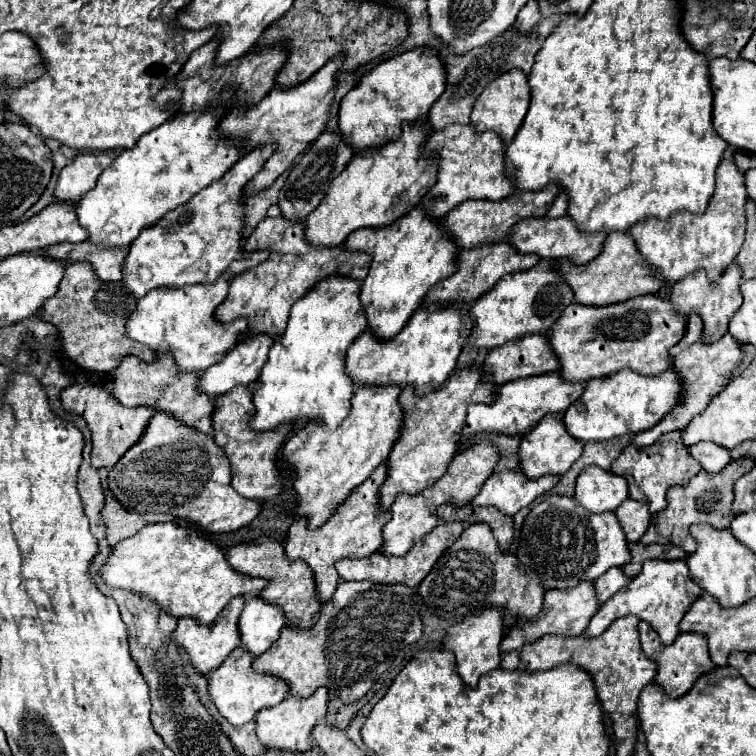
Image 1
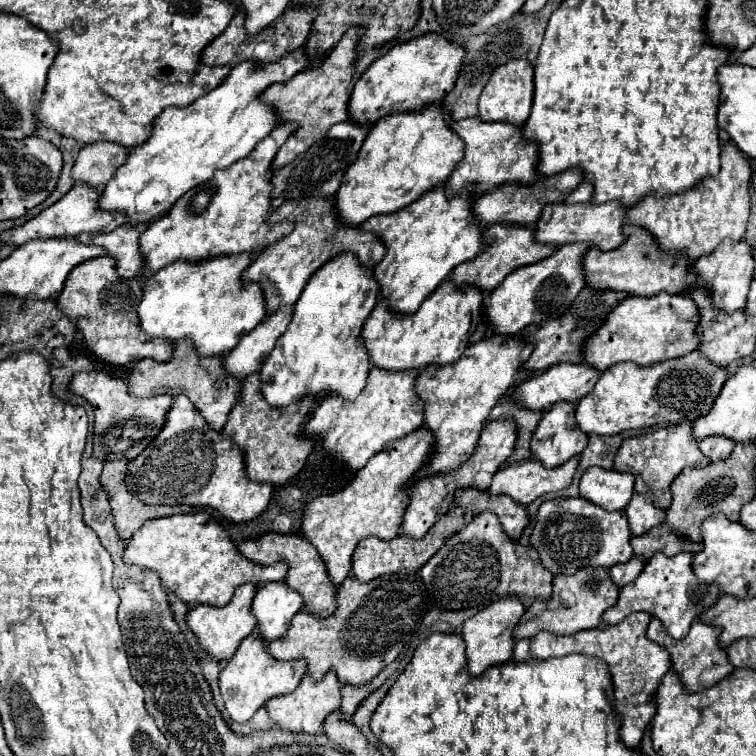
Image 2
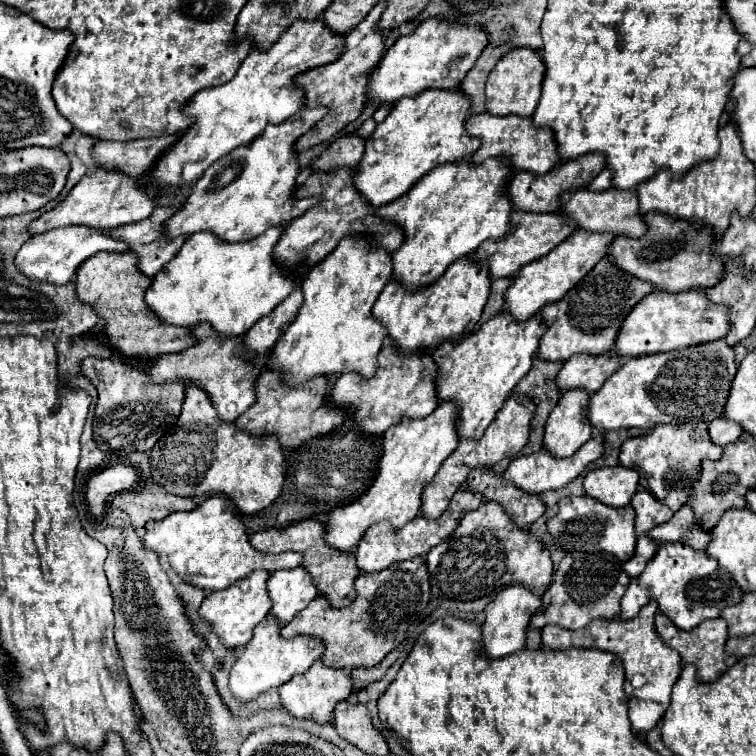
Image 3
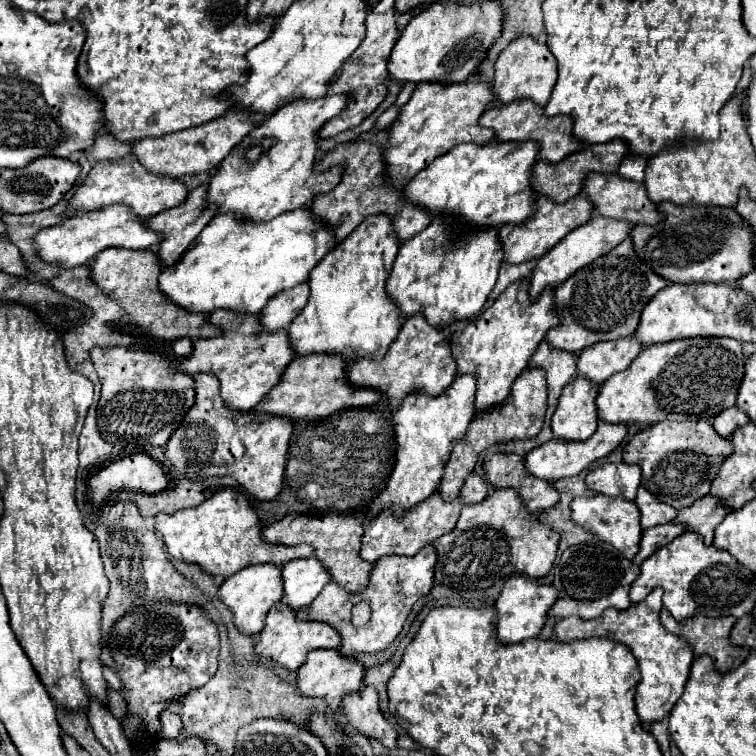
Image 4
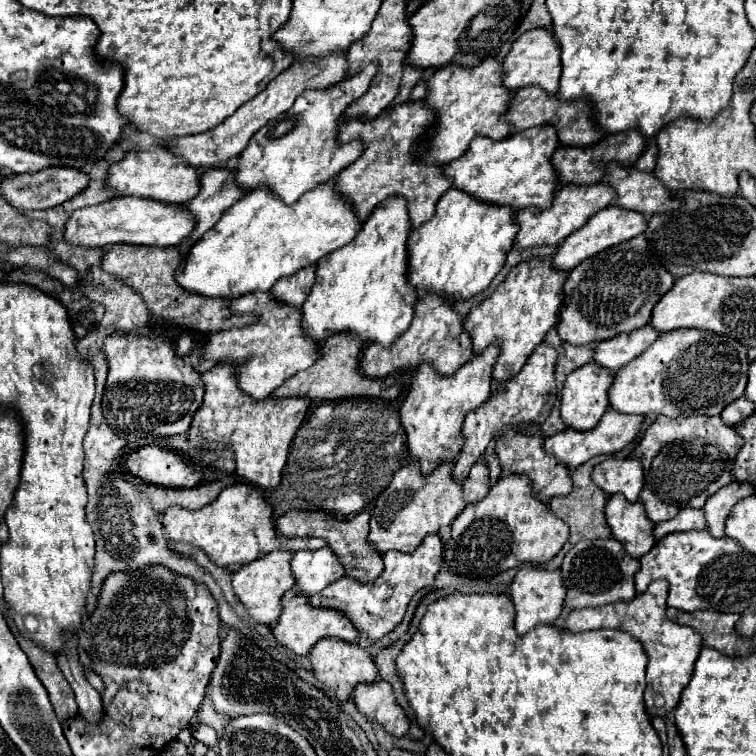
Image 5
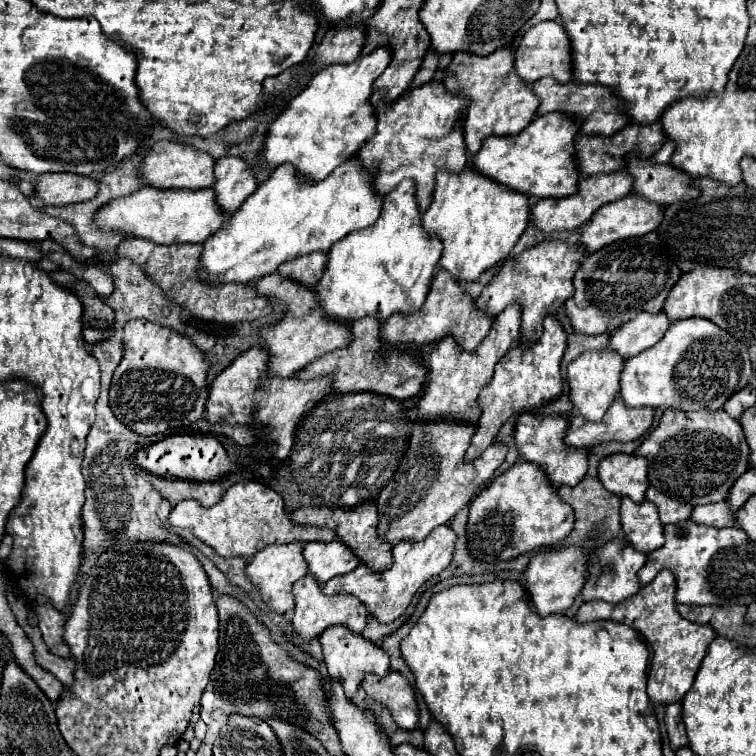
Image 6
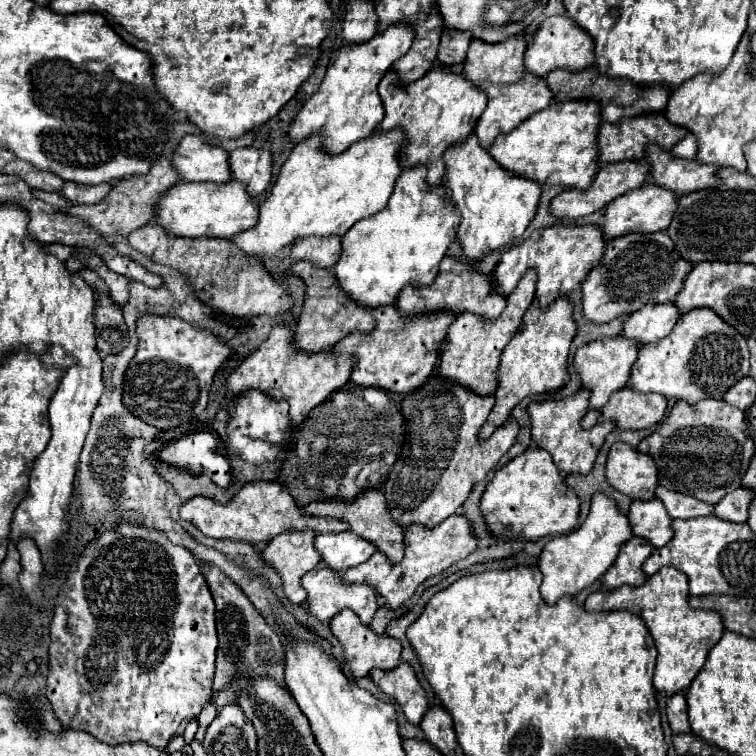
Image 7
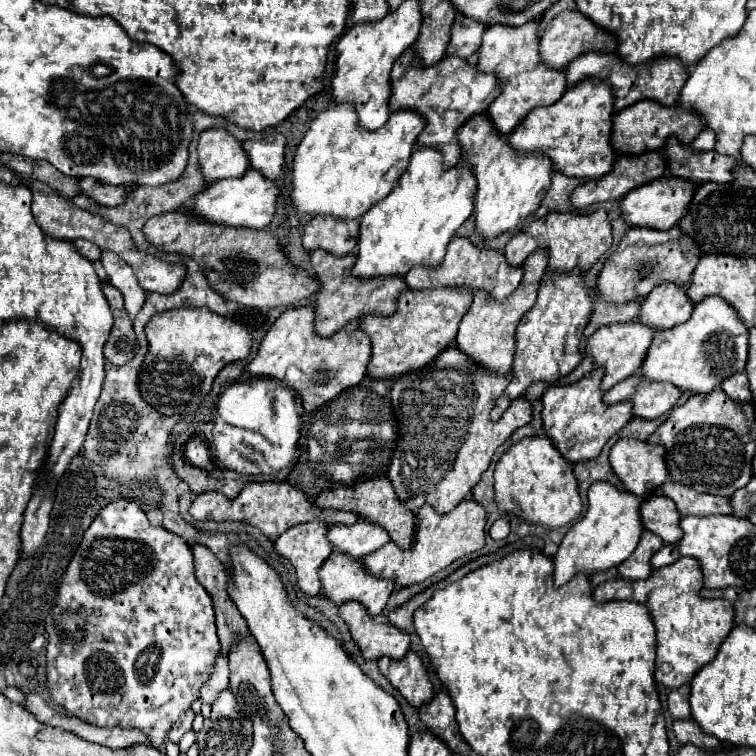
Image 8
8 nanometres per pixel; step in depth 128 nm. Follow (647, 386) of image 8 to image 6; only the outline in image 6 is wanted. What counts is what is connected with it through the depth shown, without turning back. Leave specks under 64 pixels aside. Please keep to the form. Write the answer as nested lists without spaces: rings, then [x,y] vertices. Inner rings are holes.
[[[616,398],[602,422],[588,422],[582,416],[574,416],[564,442],[566,446],[588,450],[606,442],[632,442],[652,426],[652,418],[654,408],[626,408],[624,402]]]

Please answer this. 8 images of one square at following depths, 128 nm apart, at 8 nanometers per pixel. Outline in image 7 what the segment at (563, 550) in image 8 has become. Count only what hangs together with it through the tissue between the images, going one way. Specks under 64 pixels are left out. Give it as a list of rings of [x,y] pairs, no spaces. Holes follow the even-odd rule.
[[[592,496],[592,506],[590,506],[590,514],[586,522],[578,530],[546,542],[540,554],[538,568],[544,576],[540,594],[544,602],[556,604],[564,596],[574,598],[580,590],[594,584],[612,566],[612,562],[618,556],[620,544],[628,540],[630,536],[632,536],[632,530],[630,530],[628,518],[616,508],[616,504],[612,504],[608,496]]]

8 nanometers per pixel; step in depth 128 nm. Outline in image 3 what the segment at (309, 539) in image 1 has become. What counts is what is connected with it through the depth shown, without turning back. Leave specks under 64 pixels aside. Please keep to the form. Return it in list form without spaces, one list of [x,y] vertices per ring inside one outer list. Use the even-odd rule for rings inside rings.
[[[438,404],[438,408],[424,420],[406,420],[404,426],[390,428],[380,442],[380,464],[370,488],[356,500],[340,504],[328,512],[324,540],[340,552],[352,552],[362,534],[376,522],[390,522],[394,530],[408,524],[420,510],[420,494],[430,484],[440,464],[458,446],[456,436],[456,408],[452,404]]]

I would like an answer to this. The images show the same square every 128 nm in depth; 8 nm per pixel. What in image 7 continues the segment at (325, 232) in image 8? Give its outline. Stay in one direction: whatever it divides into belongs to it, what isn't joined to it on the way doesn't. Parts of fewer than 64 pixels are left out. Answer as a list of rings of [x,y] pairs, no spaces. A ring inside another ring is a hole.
[[[300,240],[290,250],[294,262],[310,262],[316,268],[332,268],[340,258],[340,240]]]

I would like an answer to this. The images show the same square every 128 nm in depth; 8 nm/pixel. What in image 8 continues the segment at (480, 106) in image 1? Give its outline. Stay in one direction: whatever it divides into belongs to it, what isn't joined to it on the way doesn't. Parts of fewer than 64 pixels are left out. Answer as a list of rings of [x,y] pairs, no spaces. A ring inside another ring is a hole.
[[[564,10],[562,14],[558,14],[548,24],[544,36],[540,38],[540,60],[552,70],[564,68],[564,64],[572,62],[580,54],[602,52],[602,50],[612,52],[612,36],[608,36],[606,32],[600,32],[600,28],[596,28],[596,24],[592,24],[586,16],[580,16],[580,12],[576,12],[576,10]]]

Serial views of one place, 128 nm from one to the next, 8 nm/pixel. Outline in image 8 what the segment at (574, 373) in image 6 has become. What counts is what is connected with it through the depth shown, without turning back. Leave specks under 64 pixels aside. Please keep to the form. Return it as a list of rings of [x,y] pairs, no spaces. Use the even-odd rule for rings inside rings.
[[[628,322],[628,324],[604,326],[586,340],[584,352],[592,358],[596,368],[604,368],[604,378],[602,378],[602,386],[600,386],[602,392],[610,390],[614,384],[618,384],[620,380],[624,380],[640,370],[648,344],[652,342],[652,336],[654,336],[652,328],[644,328],[644,324],[640,324],[640,322]]]

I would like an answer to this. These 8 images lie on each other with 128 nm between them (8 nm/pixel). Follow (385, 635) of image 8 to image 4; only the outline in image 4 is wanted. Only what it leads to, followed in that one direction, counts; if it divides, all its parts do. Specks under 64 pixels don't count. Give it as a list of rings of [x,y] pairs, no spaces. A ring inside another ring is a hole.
[[[324,648],[320,652],[312,652],[312,656],[308,656],[308,660],[302,664],[302,668],[298,670],[296,686],[304,698],[320,698],[334,712],[334,710],[338,710],[338,706],[346,694],[352,694],[362,688],[362,676],[364,676],[364,668],[358,660],[354,660],[354,658],[348,660],[348,658],[340,656],[336,650]]]

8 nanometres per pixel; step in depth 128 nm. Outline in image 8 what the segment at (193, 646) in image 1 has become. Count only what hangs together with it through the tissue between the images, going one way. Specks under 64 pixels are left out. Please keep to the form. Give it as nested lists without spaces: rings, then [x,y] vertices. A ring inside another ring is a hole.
[[[304,522],[290,528],[274,542],[274,550],[294,566],[296,584],[306,596],[316,596],[320,592],[316,568],[320,568],[320,564],[332,554],[326,532],[326,524]]]

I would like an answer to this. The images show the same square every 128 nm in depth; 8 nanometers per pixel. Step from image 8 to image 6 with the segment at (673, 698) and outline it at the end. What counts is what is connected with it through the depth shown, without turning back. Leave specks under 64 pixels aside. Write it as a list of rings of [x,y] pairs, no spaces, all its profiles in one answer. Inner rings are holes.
[[[674,702],[666,708],[666,730],[668,730],[668,738],[670,738],[670,748],[676,752],[678,748],[688,746],[688,738],[684,736],[684,724],[682,724],[682,710],[680,710],[680,702]]]

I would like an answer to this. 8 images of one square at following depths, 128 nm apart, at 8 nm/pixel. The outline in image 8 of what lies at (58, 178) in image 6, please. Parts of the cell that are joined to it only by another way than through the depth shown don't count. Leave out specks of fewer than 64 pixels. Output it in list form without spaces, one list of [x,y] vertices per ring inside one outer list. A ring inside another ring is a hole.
[[[82,178],[78,180],[78,188],[84,196],[94,200],[100,206],[116,206],[124,202],[126,190],[124,186],[112,186],[112,184],[100,184],[98,180],[92,178]]]

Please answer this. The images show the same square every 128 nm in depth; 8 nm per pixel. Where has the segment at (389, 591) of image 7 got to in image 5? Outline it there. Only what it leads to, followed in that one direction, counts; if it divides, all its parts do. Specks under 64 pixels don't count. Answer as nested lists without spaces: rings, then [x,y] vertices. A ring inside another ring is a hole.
[[[426,536],[422,540],[422,544],[410,552],[410,554],[402,554],[402,552],[386,552],[384,558],[384,572],[380,574],[380,578],[372,584],[362,584],[358,580],[352,580],[348,576],[342,576],[340,580],[328,584],[320,594],[310,598],[310,606],[316,608],[328,608],[328,610],[336,610],[342,612],[344,616],[350,618],[350,622],[354,624],[354,628],[358,630],[358,634],[368,636],[372,642],[378,642],[380,638],[384,638],[386,634],[390,634],[404,618],[408,602],[412,600],[412,596],[426,588],[432,586],[440,566],[442,566],[442,540],[440,536]],[[386,588],[390,588],[390,596],[386,598],[384,592]]]

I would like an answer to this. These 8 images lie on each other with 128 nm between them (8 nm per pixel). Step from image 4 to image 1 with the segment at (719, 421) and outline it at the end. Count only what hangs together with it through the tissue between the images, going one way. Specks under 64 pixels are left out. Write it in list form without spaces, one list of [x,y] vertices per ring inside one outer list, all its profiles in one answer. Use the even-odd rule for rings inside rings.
[[[700,442],[700,444],[694,444],[692,448],[688,448],[690,454],[698,460],[698,464],[702,466],[702,470],[710,472],[710,474],[716,474],[720,472],[732,458],[730,458],[730,452],[720,448],[718,444],[712,444],[712,442]]]

